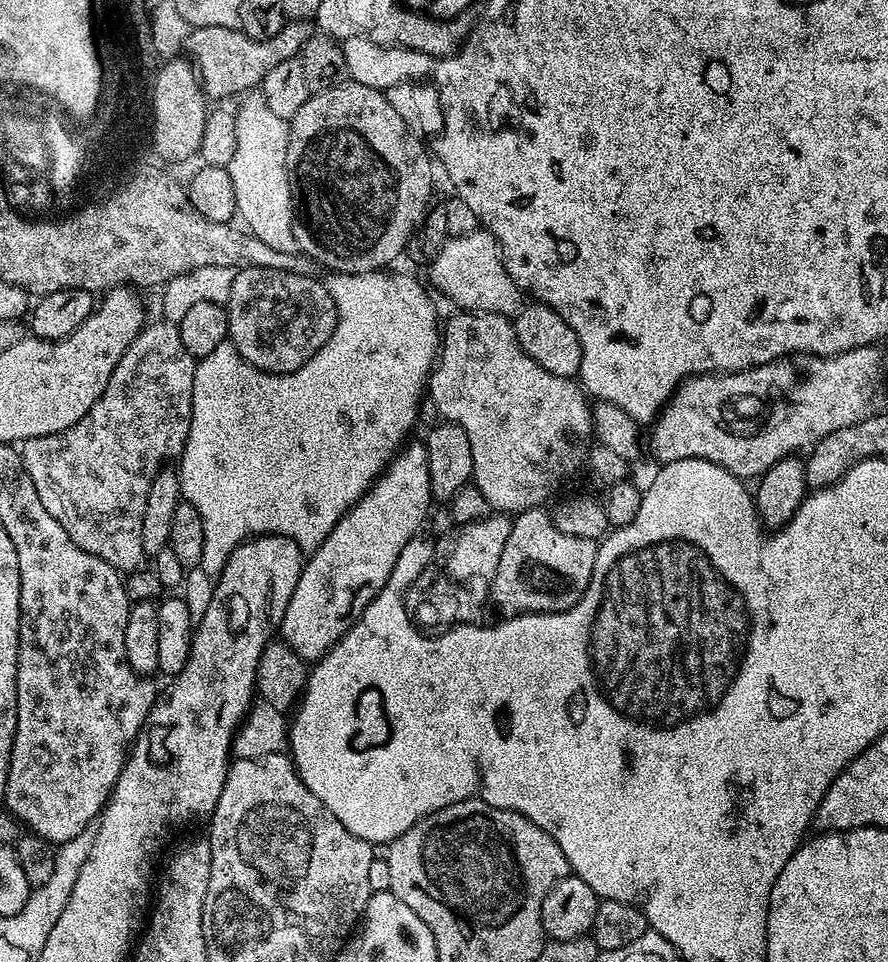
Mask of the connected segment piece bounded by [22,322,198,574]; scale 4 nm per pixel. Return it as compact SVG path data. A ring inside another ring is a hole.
M149 323L136 335L134 342L130 342L126 354L122 354L118 366L114 366L114 374L110 374L110 382L106 382L106 390L98 398L98 402L94 402L94 406L90 406L90 410L82 419L58 434L30 438L23 441L22 444L24 465L30 474L30 482L34 482L35 488L38 489L38 498L42 498L42 506L46 506L46 510L50 510L50 514L60 523L62 530L66 530L66 534L70 534L70 538L78 547L102 558L102 562L106 562L121 574L131 574L137 571L143 565L140 563L146 560L146 554L142 550L142 514L146 510L146 494L150 494L150 486L160 473L160 469L184 453L186 438L190 434L194 374L198 360L197 357L190 354L190 350L186 350L186 346L182 346L182 334L175 323L159 323Z

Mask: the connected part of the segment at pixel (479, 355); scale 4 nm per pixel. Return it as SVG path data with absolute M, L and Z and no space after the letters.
M457 311L457 316L452 316L442 324L442 339L440 341L440 351L436 357L436 362L432 370L432 375L428 377L427 395L432 396L432 404L441 412L443 419L450 424L462 426L466 430L466 438L470 438L470 454L474 457L472 467L471 483L481 492L483 498L488 503L489 509L500 514L519 514L528 508L541 507L552 496L552 491L563 482L567 476L575 474L586 460L586 449L590 444L592 431L592 410L589 397L583 387L575 379L558 374L550 374L550 370L542 370L534 358L522 350L522 346L516 337L515 323L509 317L499 316L496 313L484 313L475 311Z

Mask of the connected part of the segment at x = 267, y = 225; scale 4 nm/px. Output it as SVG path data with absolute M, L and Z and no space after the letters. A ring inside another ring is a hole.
M252 95L234 112L238 146L227 170L234 182L236 210L239 219L244 219L243 227L262 238L266 246L274 246L274 250L294 252L297 251L298 245L292 206L292 184L288 181L286 166L289 121L278 118L278 114L274 114L274 110L266 106L263 95ZM275 160L276 164L272 164Z

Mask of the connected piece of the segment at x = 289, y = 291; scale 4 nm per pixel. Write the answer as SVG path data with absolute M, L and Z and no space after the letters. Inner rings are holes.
M241 268L230 289L228 310L228 340L246 362L263 372L293 372L314 358L334 334L336 303L330 298L327 283L316 281L315 275L303 276L274 268Z

